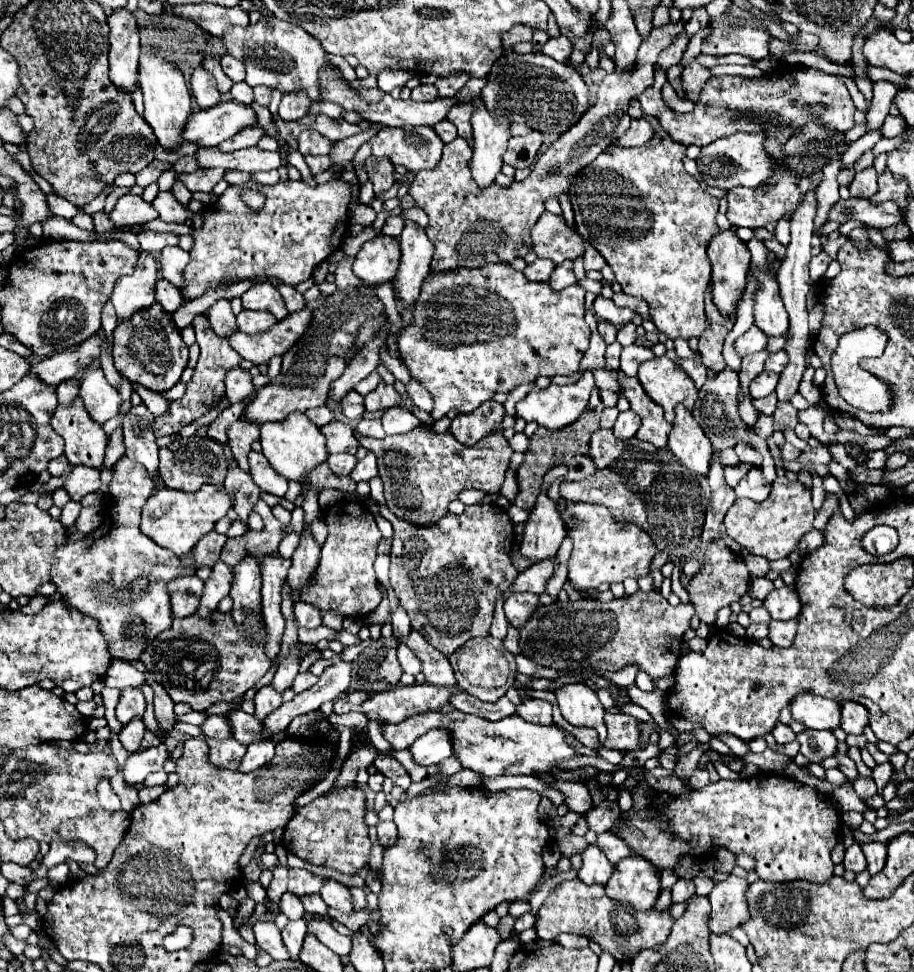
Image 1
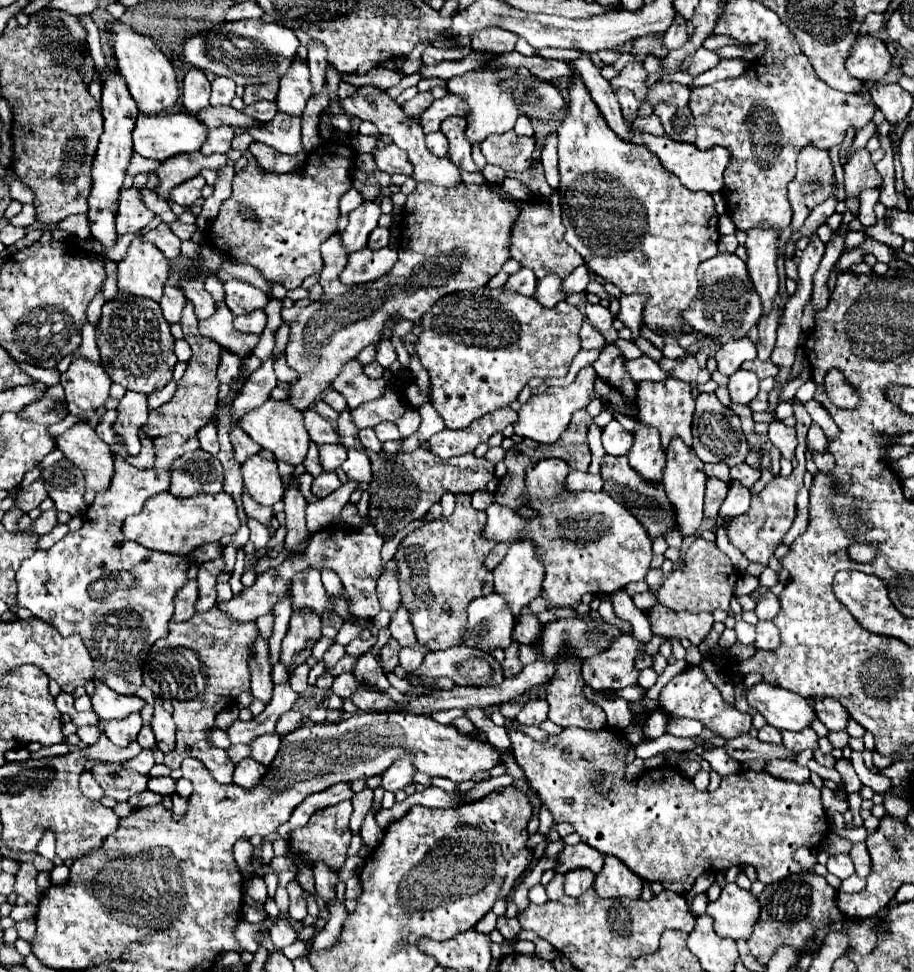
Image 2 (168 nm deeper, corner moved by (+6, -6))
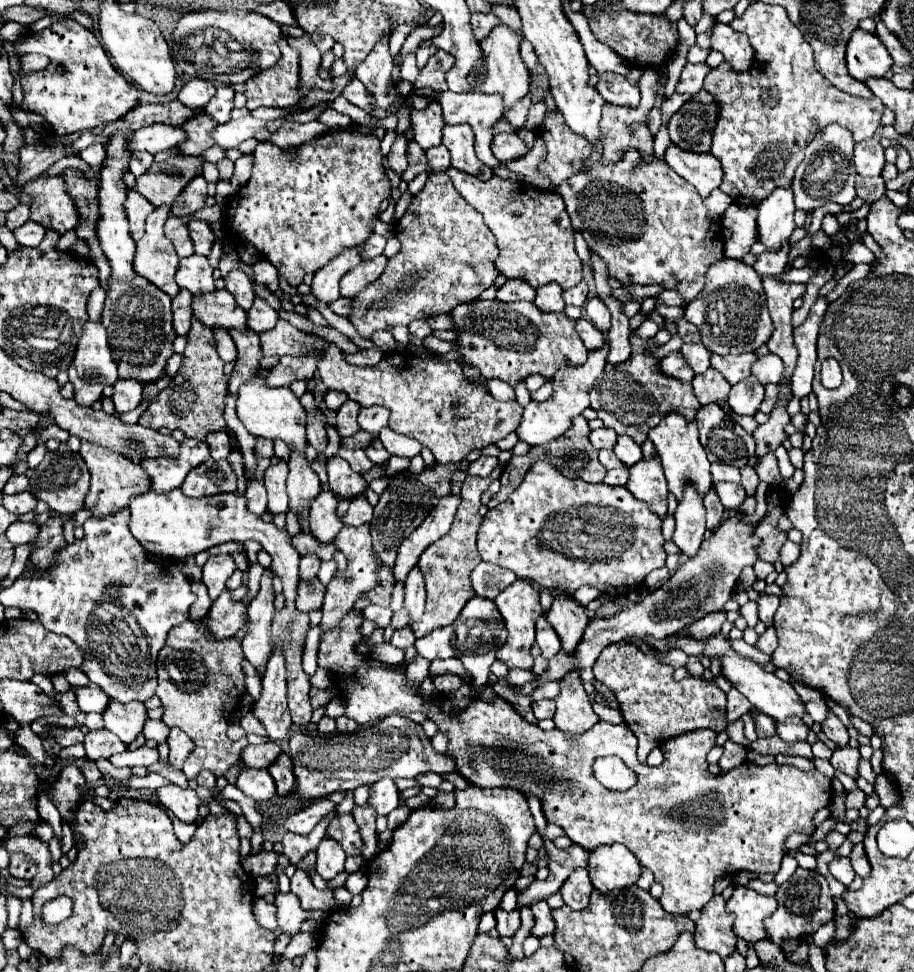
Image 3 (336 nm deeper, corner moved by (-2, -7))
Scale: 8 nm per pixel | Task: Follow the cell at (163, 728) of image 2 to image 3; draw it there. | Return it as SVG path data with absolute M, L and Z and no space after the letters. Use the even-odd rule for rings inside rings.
M172 729L170 731L170 737L168 737L168 747L170 747L170 765L176 769L176 771L182 771L182 763L184 759L192 753L192 739L188 739L188 735L180 729Z

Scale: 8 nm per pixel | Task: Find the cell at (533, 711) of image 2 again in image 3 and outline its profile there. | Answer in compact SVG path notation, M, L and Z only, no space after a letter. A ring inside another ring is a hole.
M550 699L534 701L534 703L532 703L532 711L534 711L536 719L546 719L546 717L552 717L552 715L554 715L554 711L556 711L556 703L550 701Z

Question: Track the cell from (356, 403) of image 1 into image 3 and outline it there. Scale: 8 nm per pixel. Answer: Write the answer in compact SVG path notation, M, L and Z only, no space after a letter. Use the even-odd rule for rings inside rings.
M330 389L330 391L324 395L324 403L326 403L326 407L332 409L332 411L336 411L336 409L344 403L344 399L348 399L348 395L346 395L344 391L334 391L334 389Z

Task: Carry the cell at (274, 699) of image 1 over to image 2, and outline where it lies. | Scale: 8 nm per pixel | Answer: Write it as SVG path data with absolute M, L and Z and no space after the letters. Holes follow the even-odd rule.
M264 638L256 640L254 662L252 662L252 694L260 702L272 700L272 662L268 662L268 644Z

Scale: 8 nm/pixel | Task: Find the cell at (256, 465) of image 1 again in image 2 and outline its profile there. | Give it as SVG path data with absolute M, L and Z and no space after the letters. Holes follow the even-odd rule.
M256 454L242 464L240 472L242 472L244 488L258 504L274 506L282 498L284 488L274 460L266 460Z

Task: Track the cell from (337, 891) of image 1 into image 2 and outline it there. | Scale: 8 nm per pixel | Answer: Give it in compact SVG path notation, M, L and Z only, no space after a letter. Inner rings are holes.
M316 864L314 866L314 890L316 894L324 900L324 902L330 902L330 900L336 900L336 884L338 884L338 874L328 868L326 864Z

